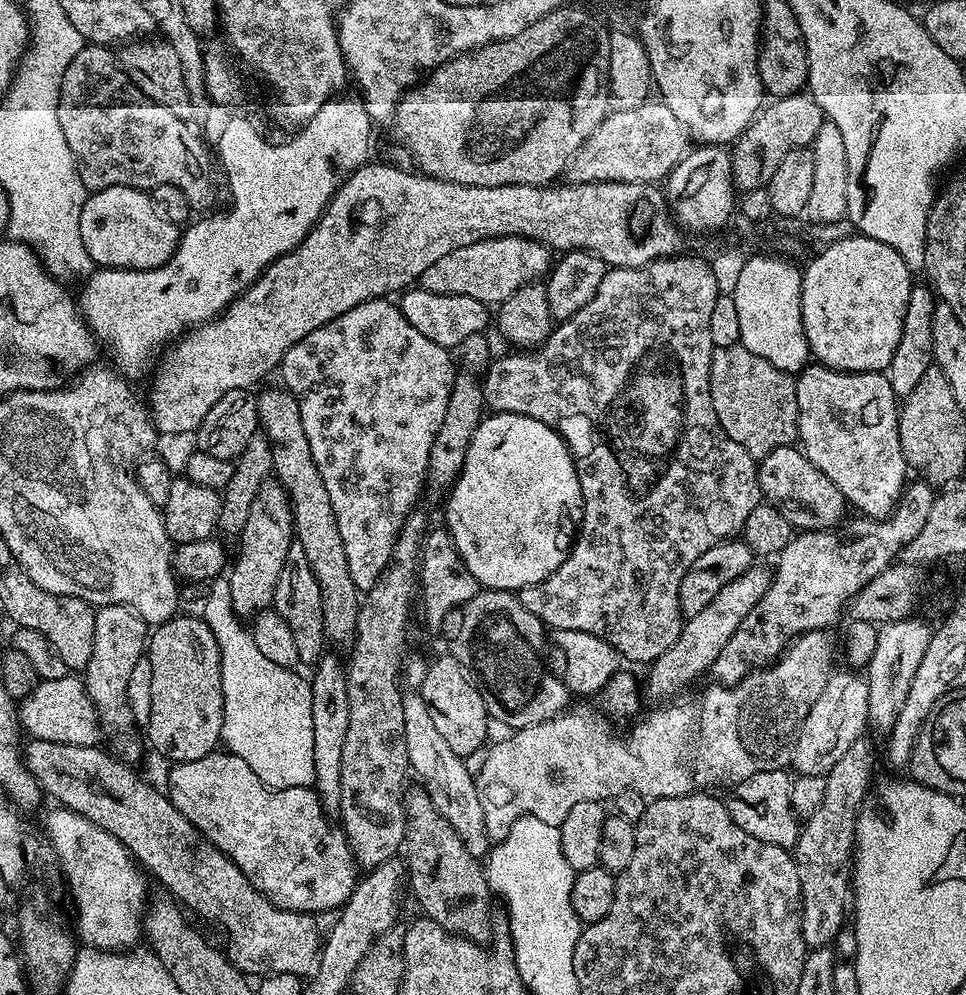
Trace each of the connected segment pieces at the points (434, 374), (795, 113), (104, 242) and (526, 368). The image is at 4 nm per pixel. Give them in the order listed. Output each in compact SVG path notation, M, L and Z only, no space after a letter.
M388 298L367 300L354 310L346 310L338 318L326 322L318 330L306 334L302 342L290 346L290 350L280 363L278 376L288 380L286 387L300 402L302 414L302 430L306 430L306 442L310 442L310 454L314 454L314 466L318 466L318 474L322 474L322 482L326 482L326 490L330 493L330 502L334 506L334 518L338 522L338 530L342 534L342 546L346 546L346 563L350 566L350 578L354 578L354 586L361 593L368 593L384 573L384 567L390 562L392 551L396 545L398 534L404 525L404 519L414 511L416 498L423 489L428 474L430 446L434 446L434 434L438 434L438 426L442 426L442 418L446 415L446 402L450 402L450 392L456 381L457 365L452 365L453 353L447 348L438 346L438 342L430 342L426 334L422 334L406 320L399 303Z
M807 94L781 96L765 103L742 135L731 145L733 185L741 193L767 186L782 158L786 158L790 150L811 146L825 122L824 111Z
M132 187L93 191L83 205L80 234L95 265L130 269L154 269L164 265L173 256L182 235L179 227L154 206L147 191Z
M677 254L671 258L655 260L641 268L613 268L598 285L598 294L578 310L568 320L559 321L539 348L516 350L513 356L504 356L501 360L493 359L482 376L484 385L484 402L492 412L509 412L534 418L543 424L555 425L564 443L567 444L572 460L576 463L576 473L580 479L580 489L584 499L584 516L576 539L568 557L540 584L531 584L519 589L518 595L522 606L530 610L539 620L544 621L549 629L565 628L566 630L582 630L602 638L615 652L619 652L625 661L633 660L636 664L651 665L674 642L678 642L678 634L682 623L682 613L678 602L678 586L682 586L682 578L686 570L710 546L722 543L723 540L735 537L750 518L750 510L762 502L760 483L758 482L757 457L751 456L746 449L738 446L726 430L718 422L718 414L714 414L714 406L710 402L710 362L712 361L712 339L710 338L710 314L714 311L714 302L721 295L718 282L714 282L714 270L707 259L699 260L696 256Z

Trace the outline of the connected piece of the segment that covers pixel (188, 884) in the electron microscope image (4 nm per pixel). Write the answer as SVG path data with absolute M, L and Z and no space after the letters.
M29 739L27 743L23 745L22 755L24 757L24 765L30 770L30 774L38 782L41 793L45 797L53 796L56 799L57 805L69 808L71 812L77 812L82 814L86 818L90 818L90 822L94 822L98 826L102 826L110 834L114 834L119 838L123 844L126 845L128 851L132 854L132 859L136 861L137 865L145 873L151 874L153 872L156 875L156 880L165 888L169 897L175 898L189 913L197 912L206 920L213 920L216 924L221 924L224 927L224 932L228 935L228 944L232 949L227 949L226 955L229 960L232 961L232 965L243 972L245 976L249 978L263 978L266 976L273 976L274 974L294 974L301 978L307 977L309 973L315 969L316 961L318 959L318 953L322 947L321 933L316 933L316 924L311 915L303 912L291 912L285 908L280 908L276 904L271 904L263 894L257 890L246 878L246 874L242 874L242 870L238 870L238 866L234 866L234 862L224 853L222 850L218 850L218 846L214 846L204 837L203 834L197 828L193 826L187 818L172 805L172 801L168 799L167 795L163 791L160 792L152 784L147 784L142 780L131 768L129 763L126 763L123 759L114 755L111 751L105 750L103 752L100 746L91 744L90 746L70 746L69 744L63 744L62 742L46 742L45 740L33 740Z

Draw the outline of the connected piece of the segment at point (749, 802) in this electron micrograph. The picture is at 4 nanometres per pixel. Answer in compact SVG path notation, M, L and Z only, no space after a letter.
M783 768L754 774L754 778L746 778L746 782L731 789L729 796L732 797L727 797L726 803L730 818L734 818L734 822L746 830L746 834L754 834L754 838L770 842L770 846L792 850L796 847L802 824L790 802L793 777L788 774Z

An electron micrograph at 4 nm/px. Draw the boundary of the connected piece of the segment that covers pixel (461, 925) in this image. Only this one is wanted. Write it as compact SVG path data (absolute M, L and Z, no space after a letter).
M419 786L413 788L413 792L411 789L404 798L404 809L408 811L403 846L403 851L408 852L408 860L406 859L407 887L412 887L412 896L420 903L420 908L424 911L421 913L427 919L438 922L438 926L442 926L447 932L451 932L454 936L462 936L465 940L491 941L494 936L491 916L494 893L488 887L488 878L481 861L472 856L470 850L466 850L466 846L462 846L462 838L458 838L454 826L450 826L450 822L446 822L446 818L442 818L436 813L430 798L424 793L424 789Z

